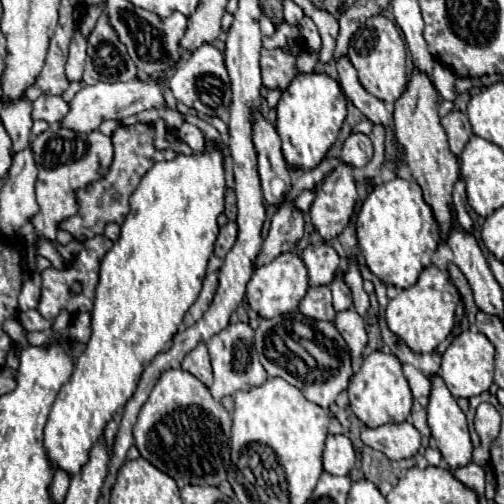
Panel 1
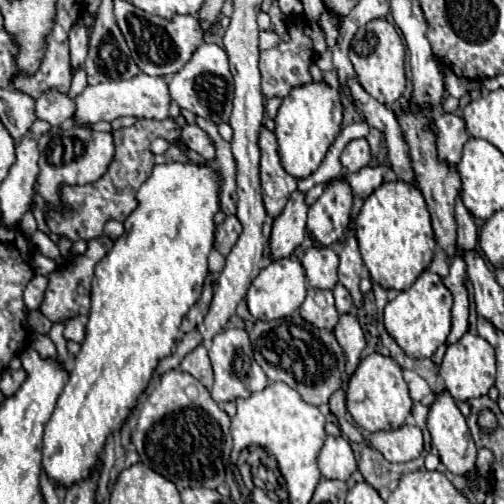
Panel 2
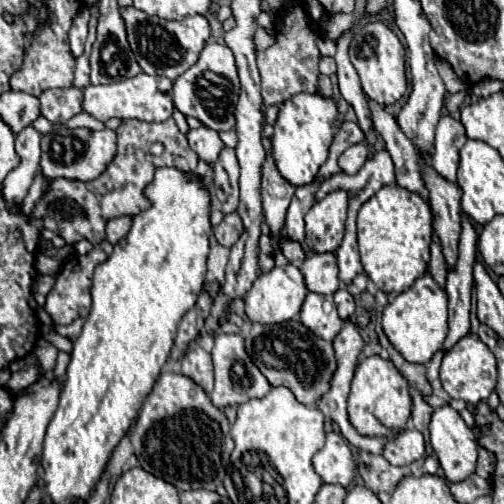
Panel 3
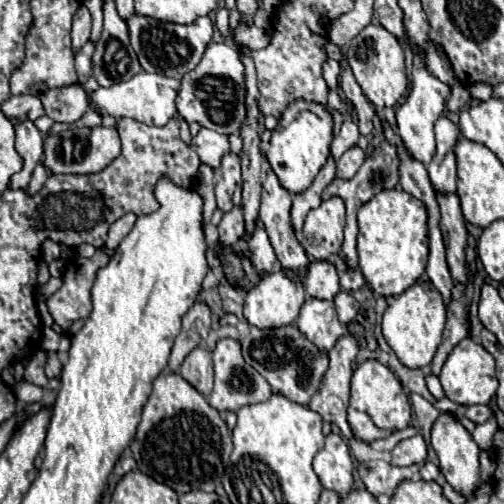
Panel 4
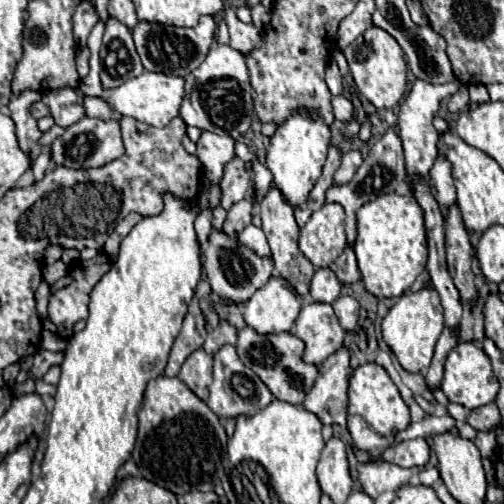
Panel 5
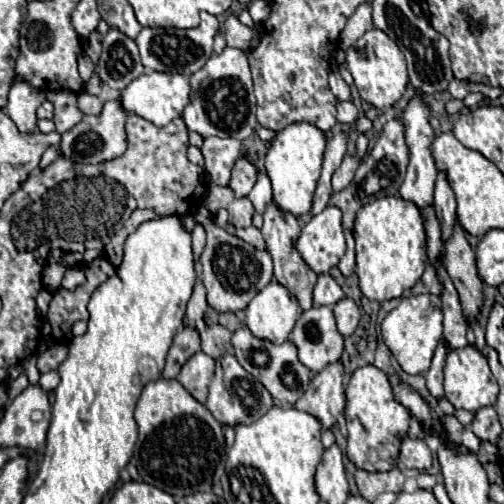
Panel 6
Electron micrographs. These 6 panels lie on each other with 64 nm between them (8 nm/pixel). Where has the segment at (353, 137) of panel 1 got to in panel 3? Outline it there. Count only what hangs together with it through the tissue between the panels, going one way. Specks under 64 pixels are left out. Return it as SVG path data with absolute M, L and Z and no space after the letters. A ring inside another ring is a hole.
M358 142L358 144L352 144L348 150L342 152L338 164L340 164L342 172L356 174L364 166L366 160L368 160L368 146L362 144L362 142Z

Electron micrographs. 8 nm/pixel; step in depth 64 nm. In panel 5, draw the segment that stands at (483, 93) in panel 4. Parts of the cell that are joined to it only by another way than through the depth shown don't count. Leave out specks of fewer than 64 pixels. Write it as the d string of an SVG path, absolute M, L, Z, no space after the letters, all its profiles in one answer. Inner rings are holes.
M470 84L468 90L470 90L470 102L480 104L480 102L488 102L490 100L488 90L486 90L484 84Z

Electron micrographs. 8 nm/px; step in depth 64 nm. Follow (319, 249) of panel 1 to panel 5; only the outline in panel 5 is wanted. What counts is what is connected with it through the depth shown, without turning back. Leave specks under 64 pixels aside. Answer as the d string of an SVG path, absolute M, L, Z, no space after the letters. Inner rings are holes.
M316 268L312 280L310 280L310 296L316 302L328 302L332 304L340 296L342 284L338 282L336 274L330 268Z

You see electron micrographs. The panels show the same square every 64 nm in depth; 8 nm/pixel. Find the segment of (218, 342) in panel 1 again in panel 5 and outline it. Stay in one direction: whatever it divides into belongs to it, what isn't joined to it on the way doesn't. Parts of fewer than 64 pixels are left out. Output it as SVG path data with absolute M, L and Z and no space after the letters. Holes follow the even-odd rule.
M224 344L214 354L214 382L210 386L210 398L208 406L216 412L220 418L236 418L240 414L258 412L264 408L264 404L272 402L272 392L266 388L266 384L248 368L242 364L242 360L236 354L236 346Z

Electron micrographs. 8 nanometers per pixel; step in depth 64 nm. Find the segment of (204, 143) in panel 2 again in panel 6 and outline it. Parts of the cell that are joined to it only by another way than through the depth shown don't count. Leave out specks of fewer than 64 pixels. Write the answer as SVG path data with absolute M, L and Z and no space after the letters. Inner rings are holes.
M208 136L208 138L204 138L200 152L204 156L208 184L226 186L230 180L234 162L242 156L242 144L230 136L228 138Z

